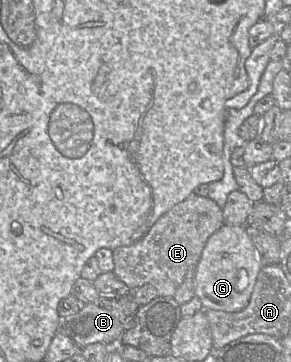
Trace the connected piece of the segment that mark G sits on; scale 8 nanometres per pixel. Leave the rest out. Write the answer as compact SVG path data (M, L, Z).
M224 224L209 237L202 251L195 269L195 296L201 300L205 310L239 312L248 305L262 267L247 227Z

